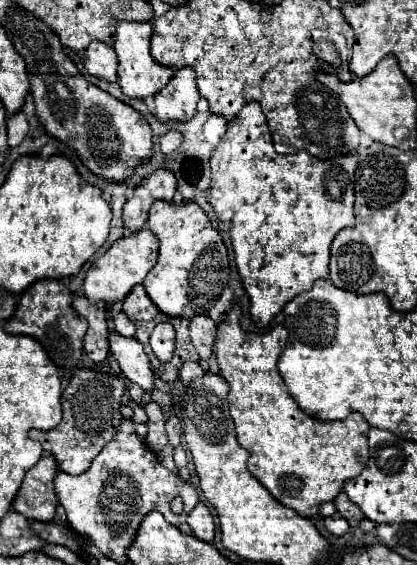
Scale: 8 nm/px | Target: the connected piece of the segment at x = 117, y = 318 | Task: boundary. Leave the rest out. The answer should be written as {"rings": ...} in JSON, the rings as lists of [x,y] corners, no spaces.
{"rings":[[[123,310],[113,316],[113,324],[115,324],[115,330],[123,336],[133,336],[135,334],[135,324],[131,322],[131,318]]]}

